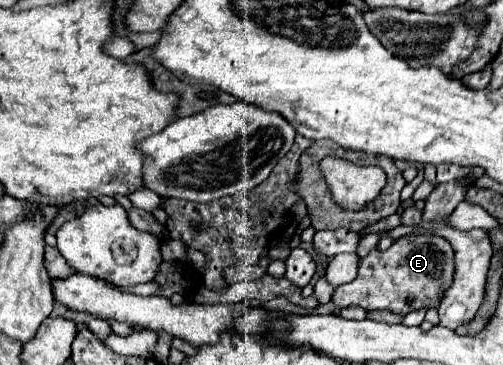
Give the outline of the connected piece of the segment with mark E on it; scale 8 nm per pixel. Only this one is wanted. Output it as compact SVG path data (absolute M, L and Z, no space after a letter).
M403 236L391 244L389 250L373 250L359 260L359 274L353 282L335 288L331 302L337 310L359 306L367 312L389 310L395 314L409 314L421 308L437 308L441 296L451 286L455 276L455 250L443 236Z

